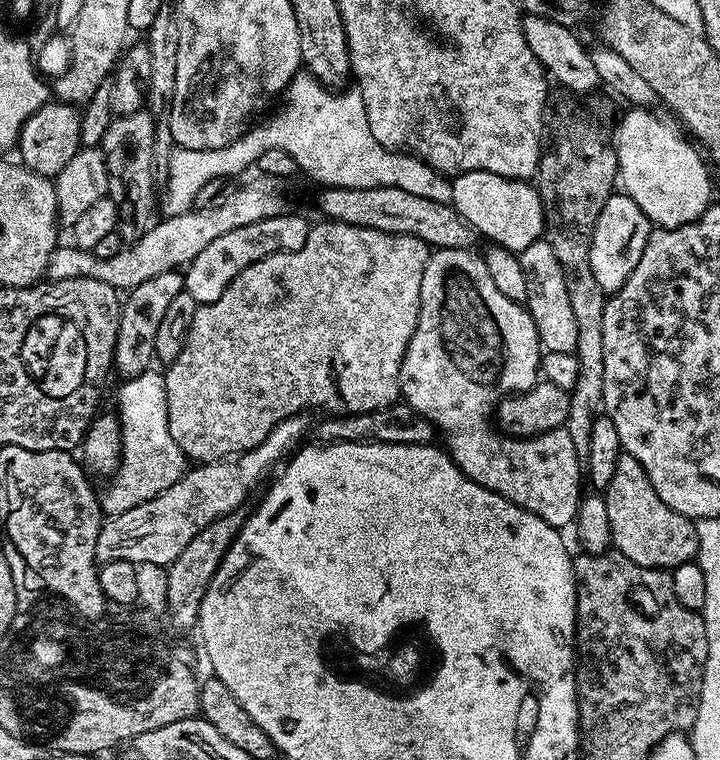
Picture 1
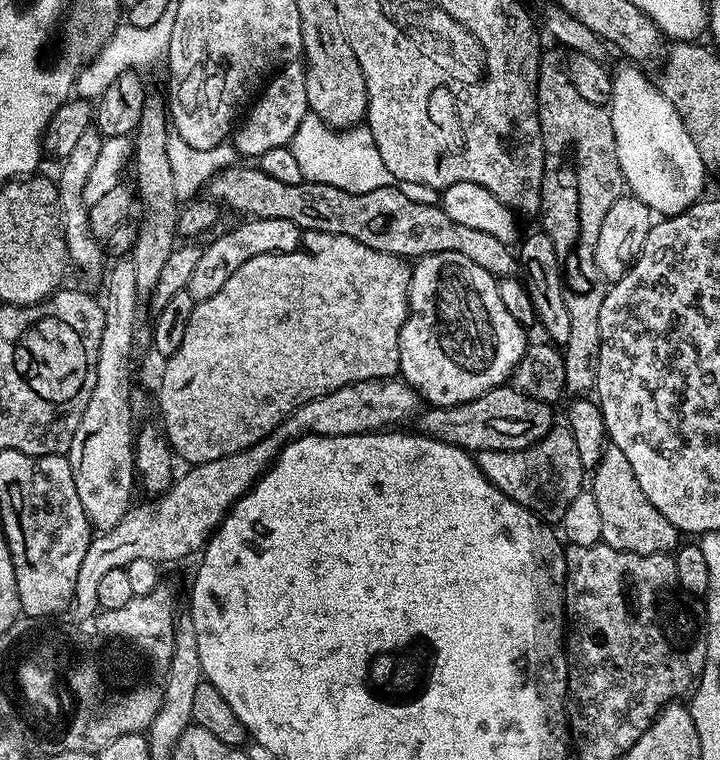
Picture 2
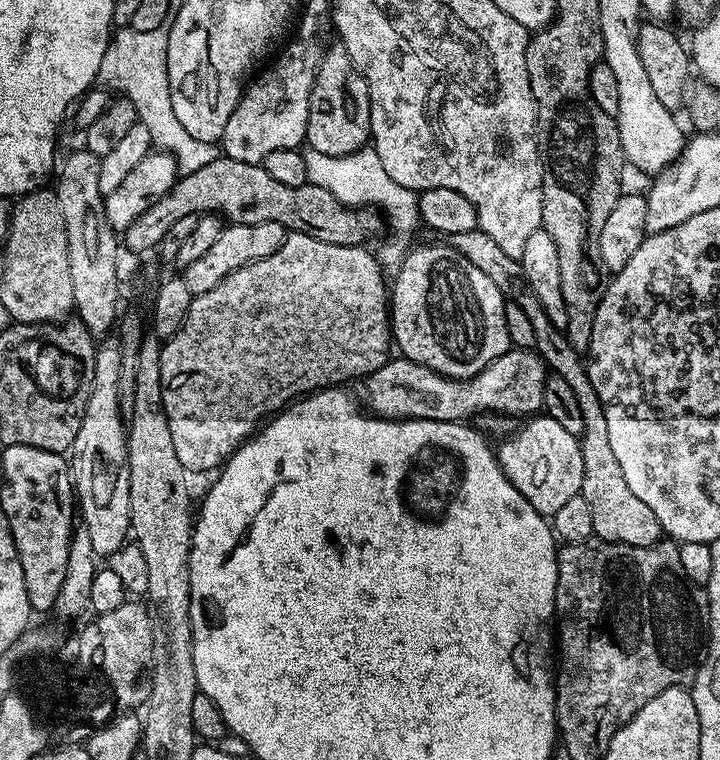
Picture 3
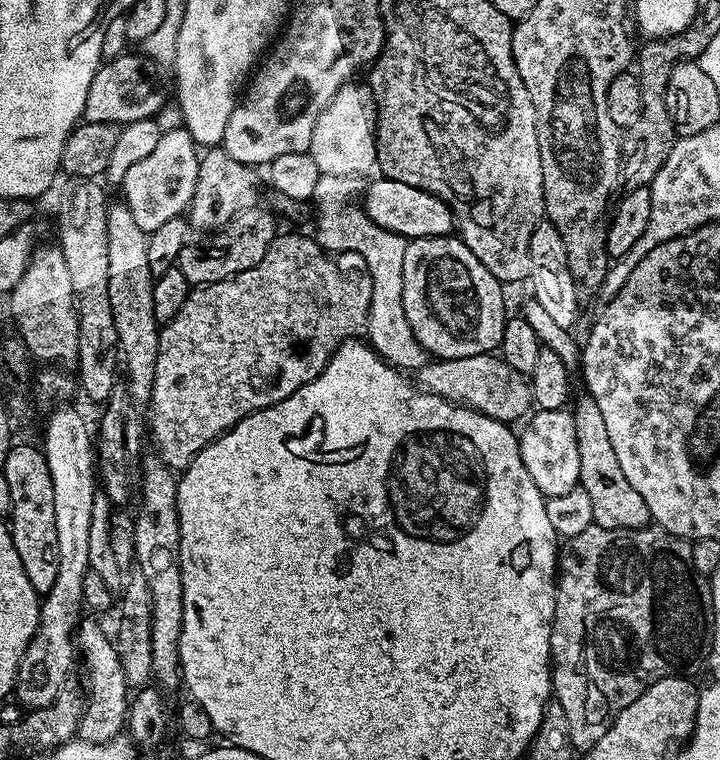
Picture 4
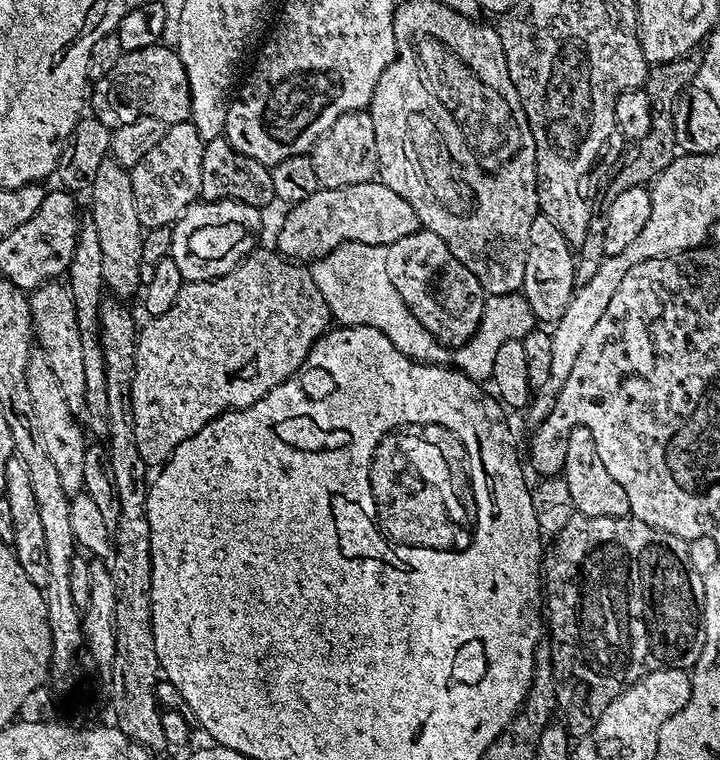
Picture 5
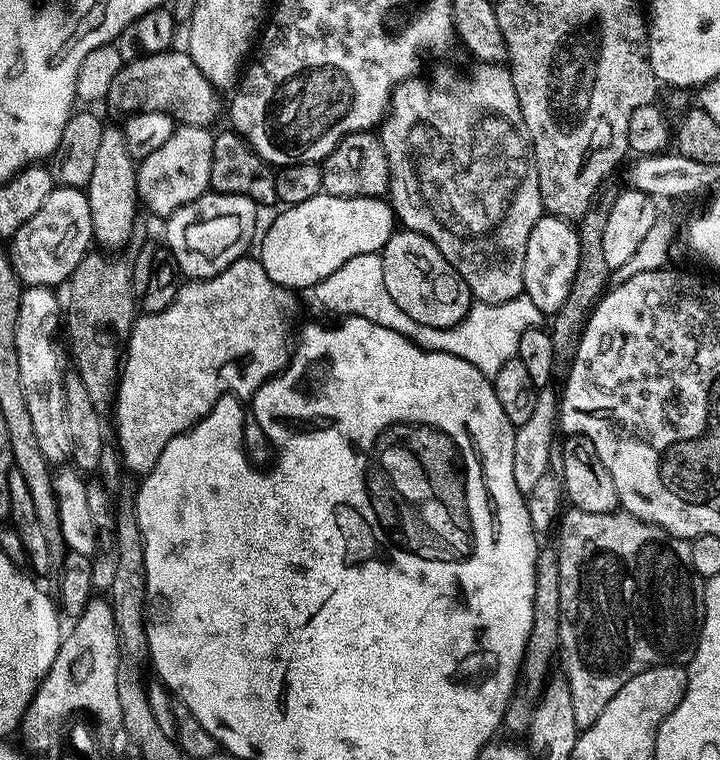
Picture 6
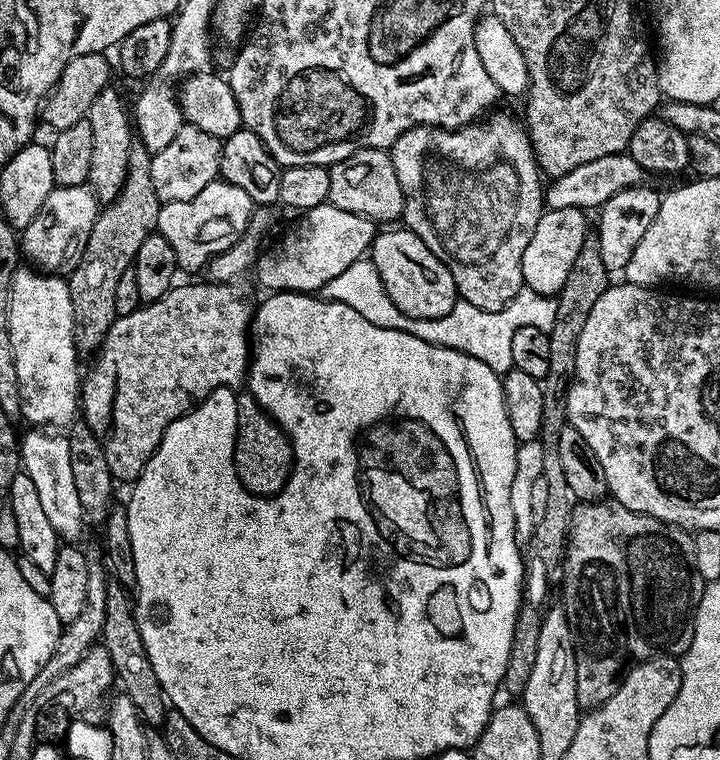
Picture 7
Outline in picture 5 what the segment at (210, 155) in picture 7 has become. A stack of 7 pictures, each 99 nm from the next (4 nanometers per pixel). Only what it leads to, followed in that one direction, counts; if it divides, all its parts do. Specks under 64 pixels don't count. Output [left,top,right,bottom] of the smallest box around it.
[127,122,204,232]

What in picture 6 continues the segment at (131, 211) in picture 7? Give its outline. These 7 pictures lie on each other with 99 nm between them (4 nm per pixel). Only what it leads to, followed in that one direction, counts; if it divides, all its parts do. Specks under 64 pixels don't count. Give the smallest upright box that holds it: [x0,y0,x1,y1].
[62,250,138,414]

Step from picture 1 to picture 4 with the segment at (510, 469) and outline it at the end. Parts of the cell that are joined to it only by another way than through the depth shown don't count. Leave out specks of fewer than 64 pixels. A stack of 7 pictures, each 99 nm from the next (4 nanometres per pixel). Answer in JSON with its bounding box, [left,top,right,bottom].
[400,235,580,498]

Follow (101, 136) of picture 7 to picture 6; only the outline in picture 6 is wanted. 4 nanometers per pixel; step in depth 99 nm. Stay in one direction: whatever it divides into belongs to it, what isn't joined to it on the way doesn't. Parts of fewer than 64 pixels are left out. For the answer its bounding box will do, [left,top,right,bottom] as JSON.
[87,126,136,250]

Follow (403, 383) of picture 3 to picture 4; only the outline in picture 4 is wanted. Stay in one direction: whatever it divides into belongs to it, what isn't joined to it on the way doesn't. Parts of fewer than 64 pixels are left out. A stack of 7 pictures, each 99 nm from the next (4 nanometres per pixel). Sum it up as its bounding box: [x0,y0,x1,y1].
[414,354,533,422]

